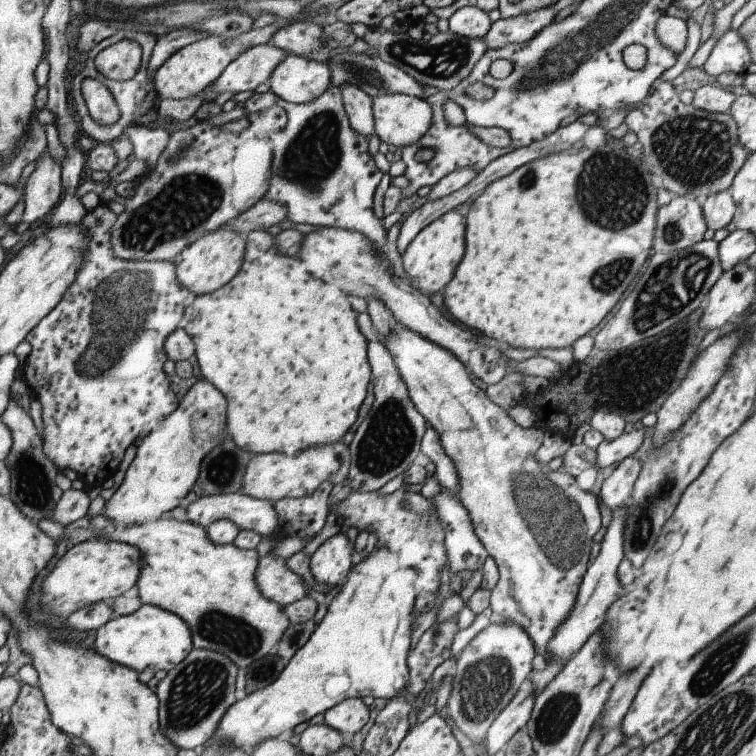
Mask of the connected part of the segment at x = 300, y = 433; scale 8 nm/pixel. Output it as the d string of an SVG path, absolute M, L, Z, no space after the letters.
M267 230L251 231L248 232L245 236L245 254L243 254L243 262L241 262L241 268L239 268L239 270L235 273L235 276L232 276L231 280L228 280L221 288L217 288L217 290L214 290L213 292L199 294L195 295L193 298L189 298L186 306L184 307L180 325L183 329L183 332L186 332L187 336L190 336L191 340L193 340L194 354L199 366L199 372L201 372L205 382L208 382L211 384L211 386L215 386L219 392L223 392L223 396L225 396L225 400L227 400L227 434L229 434L229 438L233 440L233 444L235 444L235 446L239 446L239 450L243 450L243 452L251 452L254 455L259 455L261 453L279 452L286 454L287 456L291 456L291 454L295 454L295 452L305 450L305 448L311 448L311 446L319 446L319 444L333 444L333 442L340 440L343 434L347 432L347 429L351 428L351 424L355 422L359 407L361 406L363 400L365 400L367 382L370 381L370 368L369 364L367 364L366 354L368 342L359 332L355 320L358 314L352 310L349 301L347 300L348 295L355 296L355 294L343 292L343 284L341 284L341 286L337 286L337 282L323 280L323 278L319 280L319 278L315 278L315 274L307 272L307 268L305 268L305 266L301 264L301 260L299 260L299 250L292 256L286 256L278 253L273 245L275 236L271 236Z

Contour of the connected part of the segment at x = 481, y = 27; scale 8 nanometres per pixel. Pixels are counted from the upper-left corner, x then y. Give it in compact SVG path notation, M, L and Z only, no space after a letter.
M464 6L455 10L447 22L448 30L453 34L465 38L477 38L477 40L485 36L491 24L486 12L481 12L472 6Z

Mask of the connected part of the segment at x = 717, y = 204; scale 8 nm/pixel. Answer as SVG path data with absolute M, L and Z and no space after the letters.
M727 191L709 194L700 203L707 228L715 231L731 222L735 212L735 203Z

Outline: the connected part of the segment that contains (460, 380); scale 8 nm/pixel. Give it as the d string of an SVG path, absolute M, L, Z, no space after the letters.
M403 326L387 336L378 335L378 339L387 346L406 385L409 400L426 424L439 435L443 452L455 467L459 502L467 510L475 536L496 564L498 580L490 590L488 603L493 617L519 624L537 652L545 658L547 642L575 606L579 583L589 561L592 538L601 528L598 497L590 490L579 488L575 478L561 469L546 472L535 460L544 432L533 426L521 428L515 425L507 410L489 400L487 394L471 382L466 368L450 352Z

